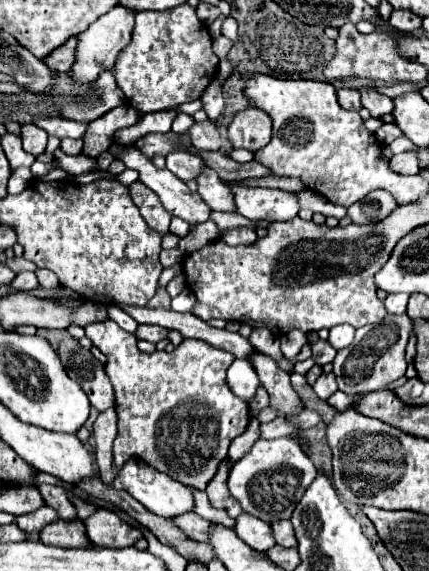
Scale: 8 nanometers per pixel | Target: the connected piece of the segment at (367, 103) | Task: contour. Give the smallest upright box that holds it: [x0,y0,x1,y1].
[361,90,395,118]

